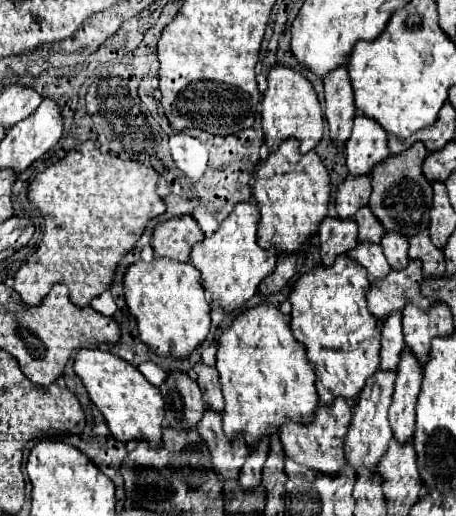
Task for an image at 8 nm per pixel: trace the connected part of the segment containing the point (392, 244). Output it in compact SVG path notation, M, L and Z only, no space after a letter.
M385 235L383 241L381 241L381 247L383 247L383 253L391 265L391 269L395 271L401 271L407 267L409 263L409 257L407 257L407 249L409 249L409 243L405 237L401 235Z

